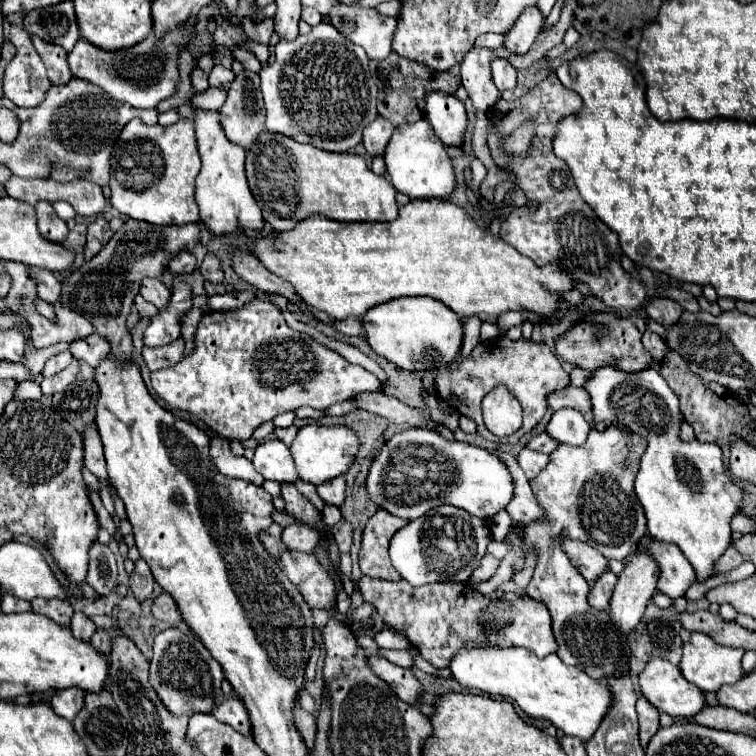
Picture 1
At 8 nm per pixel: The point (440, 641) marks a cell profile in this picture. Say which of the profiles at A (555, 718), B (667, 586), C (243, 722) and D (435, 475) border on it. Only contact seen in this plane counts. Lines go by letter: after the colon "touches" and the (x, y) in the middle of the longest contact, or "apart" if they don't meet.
A: touches (501, 647)
B: apart
C: apart
D: apart

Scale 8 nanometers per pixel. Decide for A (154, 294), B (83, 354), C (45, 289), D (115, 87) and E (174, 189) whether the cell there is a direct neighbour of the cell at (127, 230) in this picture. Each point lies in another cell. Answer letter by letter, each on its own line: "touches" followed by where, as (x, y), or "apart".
A: touches (142, 280)
B: touches (106, 339)
C: touches (60, 289)
D: apart
E: touches (158, 224)

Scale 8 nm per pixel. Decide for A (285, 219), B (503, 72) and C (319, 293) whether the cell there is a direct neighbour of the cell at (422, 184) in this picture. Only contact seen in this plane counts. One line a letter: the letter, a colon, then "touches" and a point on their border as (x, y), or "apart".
A: touches (391, 182)
B: apart
C: touches (428, 198)

